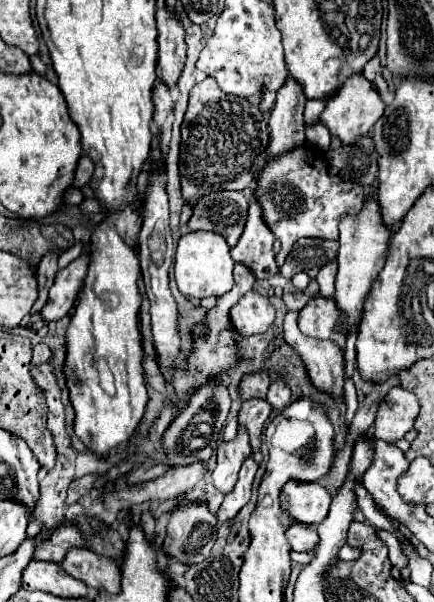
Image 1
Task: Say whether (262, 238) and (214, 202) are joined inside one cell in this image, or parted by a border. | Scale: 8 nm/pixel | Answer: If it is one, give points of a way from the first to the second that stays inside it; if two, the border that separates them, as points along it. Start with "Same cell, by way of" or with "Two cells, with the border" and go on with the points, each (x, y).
Two cells, with the border (245, 227), (245, 223), (248, 217), (249, 195)

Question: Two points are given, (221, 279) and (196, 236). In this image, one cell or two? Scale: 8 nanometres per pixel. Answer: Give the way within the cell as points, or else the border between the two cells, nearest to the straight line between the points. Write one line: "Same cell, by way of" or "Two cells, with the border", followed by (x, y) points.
Same cell, by way of (201, 258)

